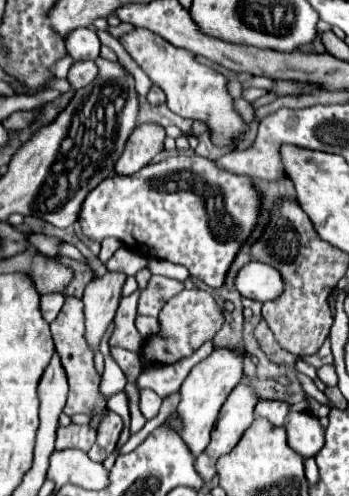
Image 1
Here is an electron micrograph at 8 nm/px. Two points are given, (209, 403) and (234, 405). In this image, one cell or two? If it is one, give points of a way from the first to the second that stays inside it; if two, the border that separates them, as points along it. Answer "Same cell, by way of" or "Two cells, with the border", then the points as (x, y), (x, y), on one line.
Two cells, with the border (209, 443), (210, 433), (212, 433), (213, 426), (217, 421), (225, 400), (227, 400), (227, 396), (229, 396), (233, 388), (236, 388), (244, 381)

